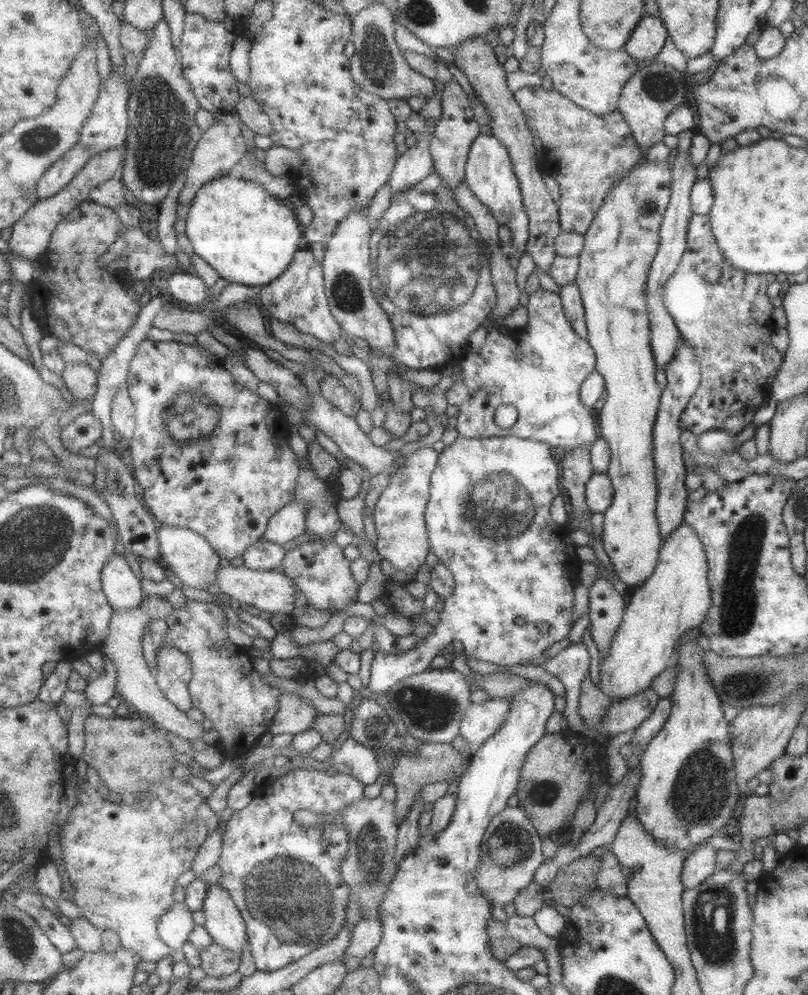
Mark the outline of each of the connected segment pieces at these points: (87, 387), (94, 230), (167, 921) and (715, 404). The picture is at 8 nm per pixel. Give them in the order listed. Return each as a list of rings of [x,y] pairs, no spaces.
[[[68,364],[63,382],[73,401],[86,400],[93,403],[98,390],[98,374],[99,372],[95,372],[88,364]]]
[[[91,200],[82,202],[69,217],[58,224],[49,246],[51,254],[42,258],[38,268],[41,270],[41,276],[29,285],[31,312],[45,333],[57,337],[61,344],[80,347],[90,356],[94,355],[100,363],[115,351],[121,340],[125,339],[143,310],[143,306],[139,306],[139,300],[133,300],[129,295],[129,284],[125,284],[125,280],[119,274],[111,274],[106,270],[106,266],[100,267],[97,264],[99,256],[103,256],[125,230],[121,216],[114,208]]]
[[[183,902],[173,904],[169,912],[161,917],[158,932],[161,939],[173,951],[183,948],[183,944],[189,943],[193,930],[197,927],[191,908]]]
[[[692,214],[686,234],[686,247],[673,274],[663,285],[663,306],[669,312],[680,339],[692,349],[701,375],[699,385],[685,409],[679,415],[679,426],[694,435],[705,430],[719,428],[727,434],[738,434],[753,422],[753,414],[766,402],[771,384],[780,368],[782,357],[770,342],[770,335],[775,328],[772,322],[771,305],[773,300],[765,295],[767,286],[775,280],[771,273],[751,274],[745,271],[725,267],[719,274],[719,282],[705,282],[703,273],[707,266],[726,265],[719,247],[711,232],[708,215]]]

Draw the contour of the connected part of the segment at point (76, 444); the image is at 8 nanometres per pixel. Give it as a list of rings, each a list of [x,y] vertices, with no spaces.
[[[89,411],[85,414],[79,414],[77,418],[65,427],[60,434],[62,446],[77,454],[82,448],[89,448],[95,442],[103,438],[103,423],[95,413]]]

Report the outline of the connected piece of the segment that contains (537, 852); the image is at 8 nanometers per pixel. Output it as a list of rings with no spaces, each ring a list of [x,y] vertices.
[[[520,806],[507,808],[493,820],[482,848],[483,861],[476,873],[477,887],[495,906],[514,902],[520,892],[534,882],[538,869],[546,862],[543,838]]]

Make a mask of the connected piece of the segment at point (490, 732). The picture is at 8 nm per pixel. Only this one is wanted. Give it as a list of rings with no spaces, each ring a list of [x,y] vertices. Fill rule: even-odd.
[[[488,698],[484,703],[473,703],[473,707],[463,715],[463,738],[474,747],[491,739],[509,719],[511,703],[513,698]]]

